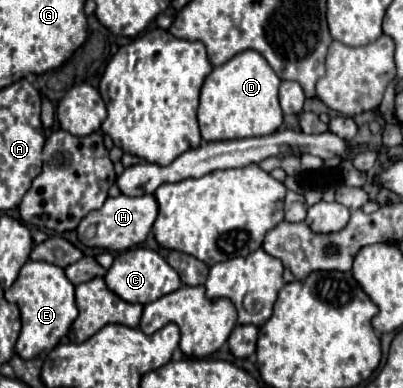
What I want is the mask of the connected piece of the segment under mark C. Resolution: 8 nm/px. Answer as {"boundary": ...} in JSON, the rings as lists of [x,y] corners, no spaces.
{"boundary":[[[135,247],[135,249],[121,251],[115,257],[111,269],[107,271],[105,283],[123,301],[141,303],[141,305],[147,305],[147,303],[151,303],[151,301],[167,295],[167,293],[173,293],[183,285],[179,275],[177,275],[177,271],[157,251],[147,249],[147,247]]]}

